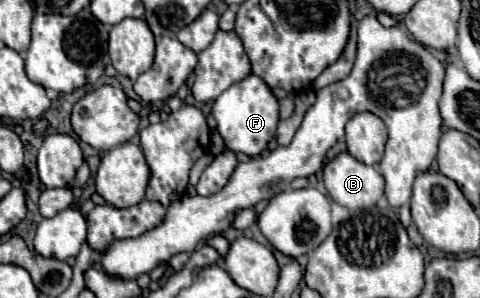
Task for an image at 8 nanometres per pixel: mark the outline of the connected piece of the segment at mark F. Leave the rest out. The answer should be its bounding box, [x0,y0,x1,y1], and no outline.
[212,75,280,157]

